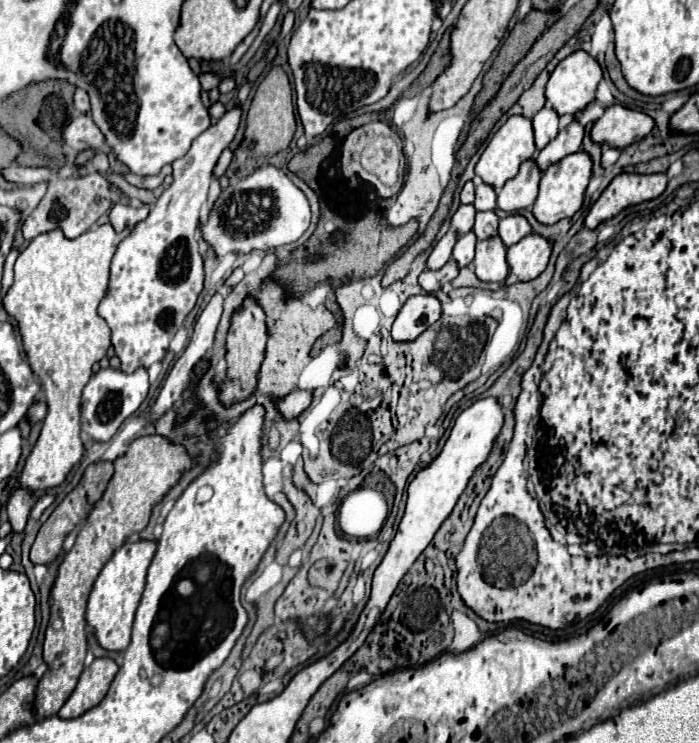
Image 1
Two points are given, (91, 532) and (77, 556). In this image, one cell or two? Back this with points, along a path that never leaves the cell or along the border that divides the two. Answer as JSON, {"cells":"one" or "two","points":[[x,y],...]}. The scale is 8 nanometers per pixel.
{"cells":"one","points":[[78,556]]}

